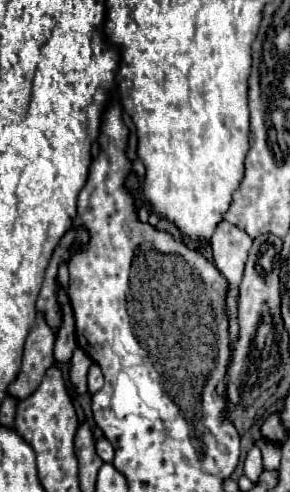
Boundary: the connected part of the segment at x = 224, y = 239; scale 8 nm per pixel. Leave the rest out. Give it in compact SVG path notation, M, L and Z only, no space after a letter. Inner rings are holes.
M221 221L217 225L217 231L211 237L215 267L229 281L227 313L229 313L231 345L237 341L237 287L239 287L241 277L243 277L243 265L247 261L247 253L251 249L251 243L253 243L253 239L245 231L241 231L239 227L235 227L227 221Z

